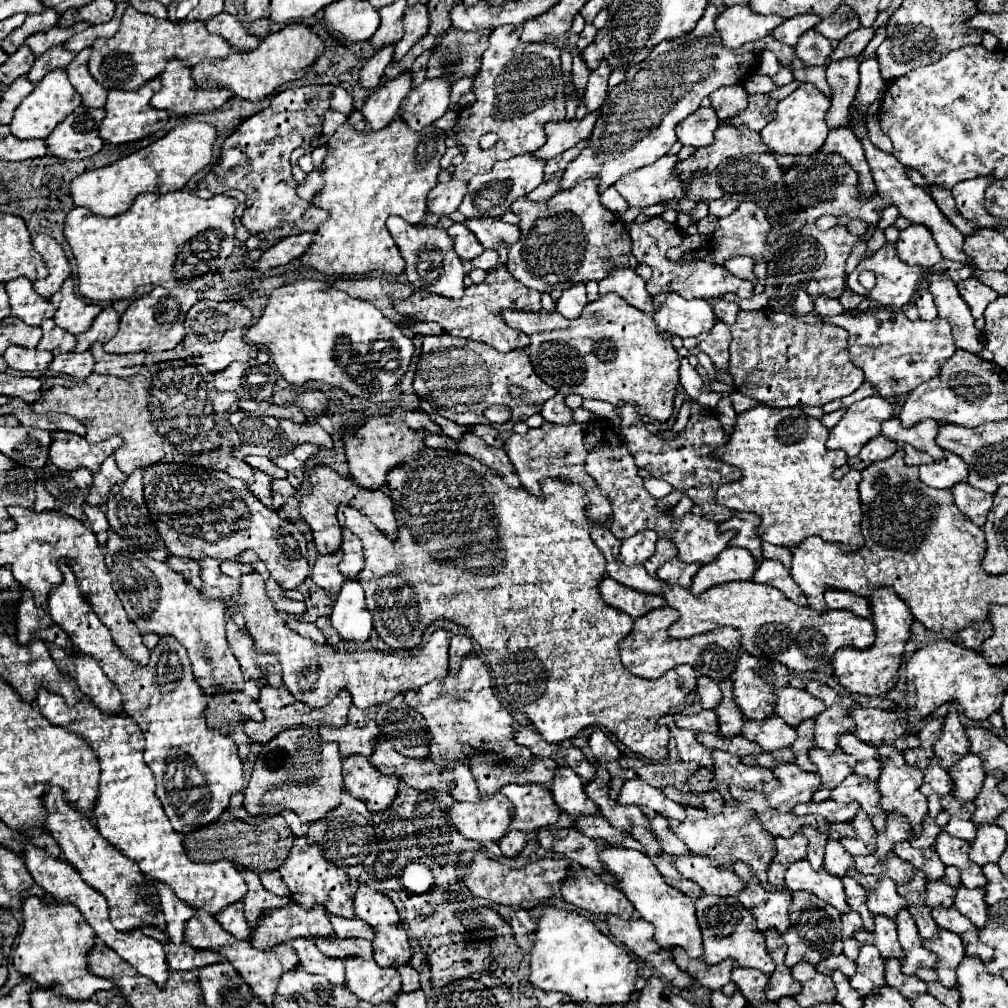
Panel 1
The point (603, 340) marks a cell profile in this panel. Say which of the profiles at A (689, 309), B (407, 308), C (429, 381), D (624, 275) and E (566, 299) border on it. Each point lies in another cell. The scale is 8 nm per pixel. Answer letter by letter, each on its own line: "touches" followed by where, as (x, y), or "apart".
A: touches (657, 328)
B: touches (514, 327)
C: touches (537, 374)
D: touches (626, 302)
E: touches (574, 317)

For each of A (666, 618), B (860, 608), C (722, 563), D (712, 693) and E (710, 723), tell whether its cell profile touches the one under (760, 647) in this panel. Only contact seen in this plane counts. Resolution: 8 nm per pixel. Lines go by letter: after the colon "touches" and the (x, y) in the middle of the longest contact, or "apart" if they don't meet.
A: touches (700, 633)
B: touches (849, 611)
C: touches (717, 585)
D: apart
E: apart

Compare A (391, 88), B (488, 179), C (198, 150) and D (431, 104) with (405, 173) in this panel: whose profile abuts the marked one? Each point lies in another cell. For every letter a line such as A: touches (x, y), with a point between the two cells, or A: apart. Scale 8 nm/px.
A: touches (383, 127)
B: apart
C: apart
D: touches (410, 127)

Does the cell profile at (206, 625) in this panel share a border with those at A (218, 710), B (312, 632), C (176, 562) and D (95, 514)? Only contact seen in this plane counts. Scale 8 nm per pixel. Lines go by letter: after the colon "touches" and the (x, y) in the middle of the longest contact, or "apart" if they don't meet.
A: touches (224, 690)
B: apart
C: touches (184, 576)
D: touches (106, 539)

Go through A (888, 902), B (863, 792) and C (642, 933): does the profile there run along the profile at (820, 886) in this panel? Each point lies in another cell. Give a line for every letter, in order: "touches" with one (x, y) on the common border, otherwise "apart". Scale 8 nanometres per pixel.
A: apart
B: apart
C: apart

